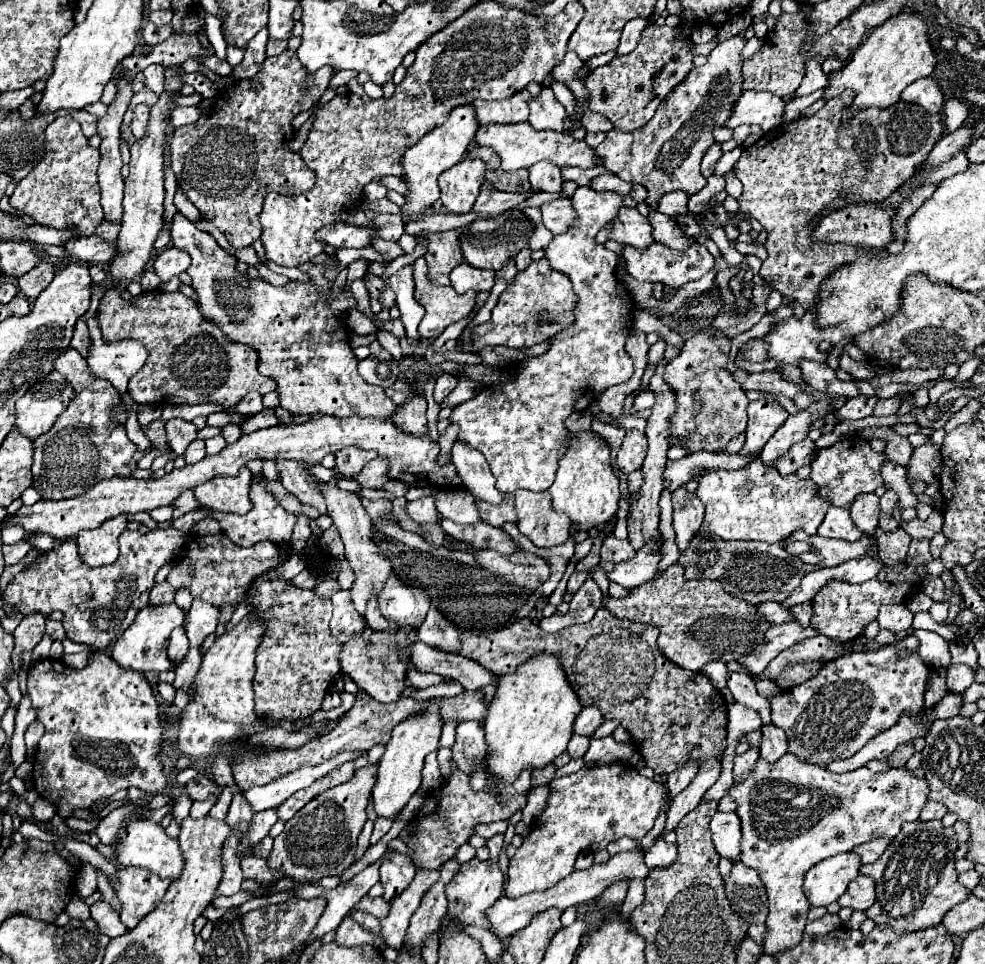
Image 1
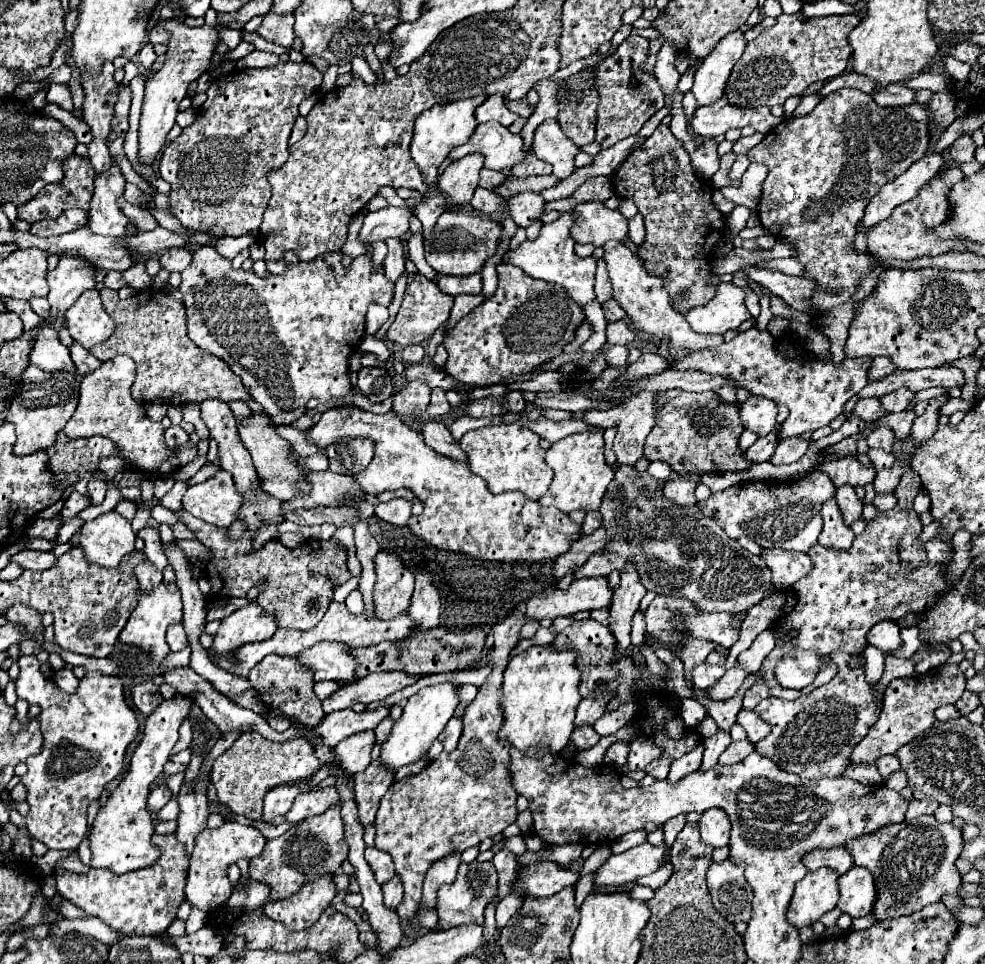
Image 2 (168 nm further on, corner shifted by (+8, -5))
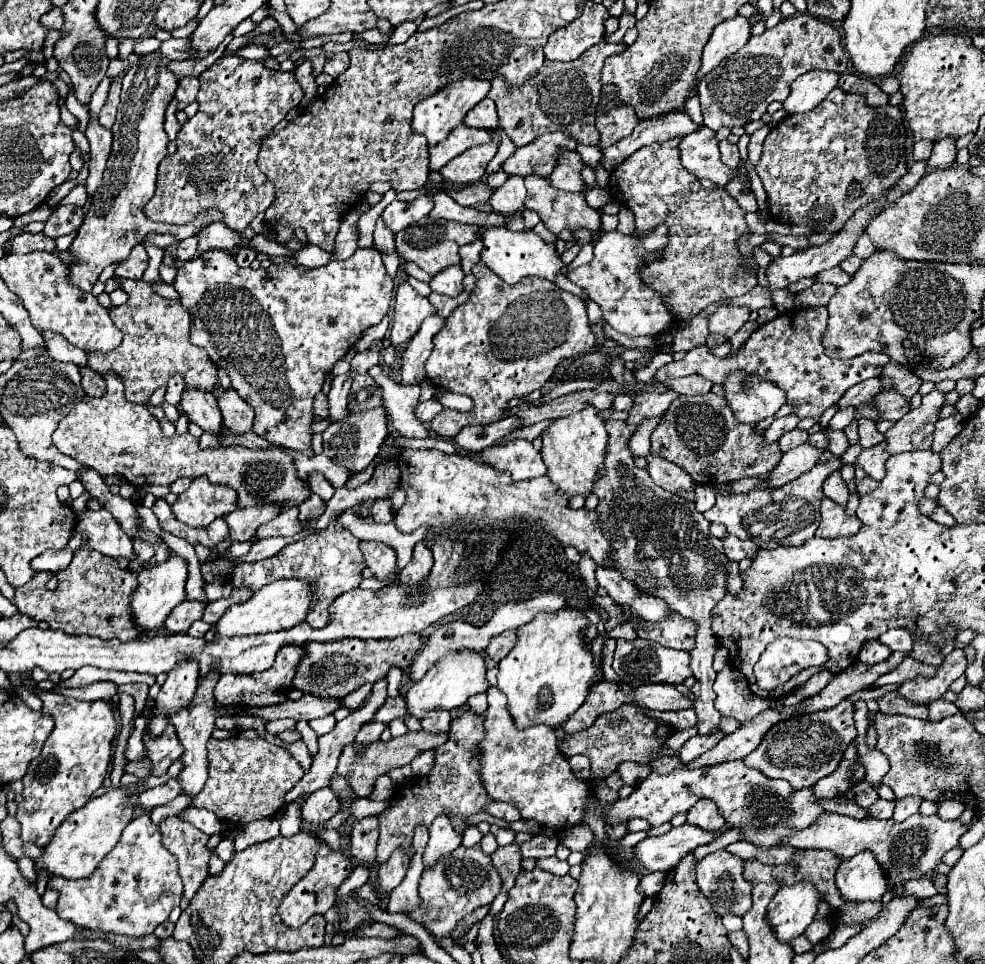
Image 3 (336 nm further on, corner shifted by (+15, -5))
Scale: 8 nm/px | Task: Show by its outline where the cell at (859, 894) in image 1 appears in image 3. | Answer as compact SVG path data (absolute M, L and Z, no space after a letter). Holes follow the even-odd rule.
M869 851L857 853L851 859L843 859L841 865L837 867L837 873L835 873L835 885L837 885L837 889L845 901L855 901L855 903L881 901L881 897L887 891L887 879L885 879L879 863L875 861L873 853L869 853Z

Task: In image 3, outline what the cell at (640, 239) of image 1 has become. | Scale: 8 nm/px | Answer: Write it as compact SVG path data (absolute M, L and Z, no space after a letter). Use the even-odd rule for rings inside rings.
M529 175L525 177L525 187L527 187L527 199L525 199L525 207L531 211L537 211L541 221L545 223L545 227L553 233L559 235L563 229L569 231L577 231L577 229L587 229L593 237L597 237L601 233L601 213L593 207L587 205L585 201L585 193L577 195L577 193L567 193L567 191L559 191L555 187L551 187L551 183L545 177L539 175Z

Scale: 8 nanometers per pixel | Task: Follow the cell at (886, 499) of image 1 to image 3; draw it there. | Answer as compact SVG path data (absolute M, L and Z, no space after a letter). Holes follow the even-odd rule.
M933 389L929 395L923 397L923 403L919 409L909 411L909 415L905 415L905 419L899 419L885 433L887 455L931 448L933 425L939 419L943 397L945 395L941 391Z

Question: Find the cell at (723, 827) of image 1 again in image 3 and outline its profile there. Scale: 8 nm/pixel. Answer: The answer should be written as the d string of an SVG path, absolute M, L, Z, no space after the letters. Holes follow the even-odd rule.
M701 799L691 807L691 811L687 813L687 823L705 831L719 831L725 825L723 817L717 811L717 805L709 799Z

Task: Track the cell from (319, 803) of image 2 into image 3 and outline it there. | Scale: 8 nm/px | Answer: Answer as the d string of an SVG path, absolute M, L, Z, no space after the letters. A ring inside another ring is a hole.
M323 787L323 789L311 793L309 799L301 807L303 819L313 821L313 823L323 823L323 821L331 819L337 811L339 811L339 799L335 797L335 793L329 787Z

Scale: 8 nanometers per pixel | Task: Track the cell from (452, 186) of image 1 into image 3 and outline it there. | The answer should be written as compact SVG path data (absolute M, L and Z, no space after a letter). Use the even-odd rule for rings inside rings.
M493 135L493 143L467 149L465 153L451 159L439 173L443 175L449 187L465 187L469 183L477 183L483 179L487 163L497 153L497 145L499 145L499 137Z

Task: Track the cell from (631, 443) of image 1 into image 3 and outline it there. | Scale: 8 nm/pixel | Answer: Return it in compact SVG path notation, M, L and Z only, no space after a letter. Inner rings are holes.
M675 391L637 395L633 399L633 407L629 409L629 417L625 419L625 425L627 427L641 427L645 421L663 415L675 397L677 397Z

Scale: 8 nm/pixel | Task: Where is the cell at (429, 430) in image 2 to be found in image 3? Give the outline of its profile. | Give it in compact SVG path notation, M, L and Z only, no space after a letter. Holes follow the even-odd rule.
M379 365L371 367L369 375L383 389L383 405L389 411L389 415L393 419L393 427L397 429L397 433L403 435L403 437L427 439L431 435L429 429L425 427L425 423L415 419L415 407L419 403L421 387L419 385L409 385L407 387L407 385L395 383L389 375L385 375L381 371Z

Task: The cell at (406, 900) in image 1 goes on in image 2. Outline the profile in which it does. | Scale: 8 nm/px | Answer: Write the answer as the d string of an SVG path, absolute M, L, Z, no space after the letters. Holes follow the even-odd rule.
M394 875L388 883L382 885L382 893L384 893L384 905L390 909L396 909L396 905L402 901L402 883L400 877Z

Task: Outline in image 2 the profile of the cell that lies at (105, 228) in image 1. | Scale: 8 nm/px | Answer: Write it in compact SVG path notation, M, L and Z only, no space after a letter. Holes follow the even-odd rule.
M112 157L112 165L108 171L98 173L94 181L94 193L90 199L90 231L96 235L116 235L124 237L128 219L118 209L116 199L124 193L126 179L120 171L118 161Z

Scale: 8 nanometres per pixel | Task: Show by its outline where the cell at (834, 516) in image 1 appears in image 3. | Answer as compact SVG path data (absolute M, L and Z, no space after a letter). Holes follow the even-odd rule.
M823 497L823 503L821 503L821 517L823 519L821 519L821 525L817 527L815 535L823 537L823 539L853 537L861 527L861 521L857 517L849 517L845 513L845 507L833 503L827 497Z

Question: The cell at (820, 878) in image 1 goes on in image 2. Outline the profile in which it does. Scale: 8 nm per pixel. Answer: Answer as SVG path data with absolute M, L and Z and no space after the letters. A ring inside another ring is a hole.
M824 867L816 873L808 873L800 883L796 883L796 891L792 895L786 919L794 929L810 927L824 913L832 911L836 903L838 873Z

